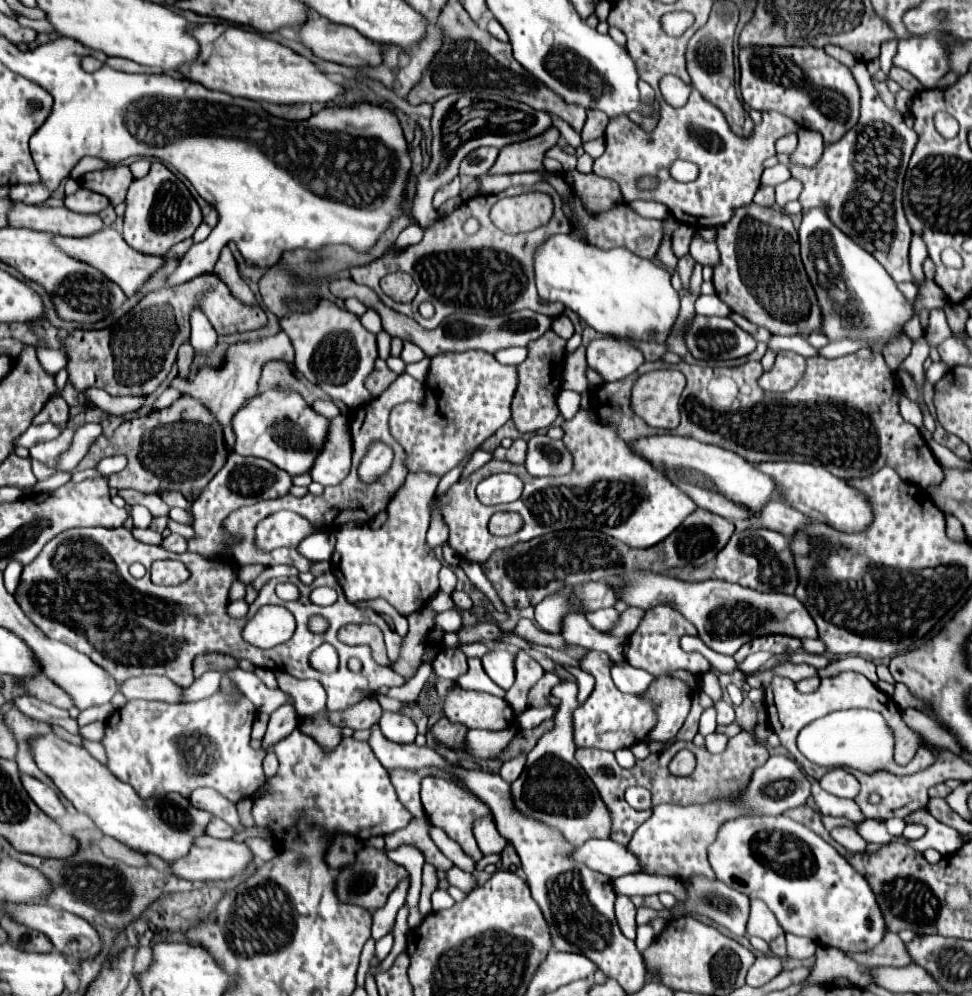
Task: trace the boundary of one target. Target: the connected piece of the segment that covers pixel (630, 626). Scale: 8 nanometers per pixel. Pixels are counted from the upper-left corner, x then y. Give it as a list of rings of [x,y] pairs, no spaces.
[[[628,607],[620,615],[620,620],[618,624],[611,631],[606,632],[606,634],[614,637],[628,637],[632,634],[640,624],[645,614],[644,610],[637,607]]]

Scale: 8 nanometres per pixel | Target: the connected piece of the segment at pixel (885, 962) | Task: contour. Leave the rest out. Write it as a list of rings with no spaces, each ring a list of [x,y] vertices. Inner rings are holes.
[[[887,932],[883,936],[883,940],[871,950],[871,952],[863,952],[863,954],[847,954],[849,958],[853,958],[857,964],[869,966],[869,968],[877,968],[877,966],[907,966],[911,964],[911,958],[905,950],[903,940],[893,934]]]

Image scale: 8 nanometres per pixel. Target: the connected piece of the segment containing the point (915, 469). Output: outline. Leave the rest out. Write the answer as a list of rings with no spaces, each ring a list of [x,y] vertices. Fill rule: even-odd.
[[[861,348],[853,354],[845,354],[835,360],[827,360],[821,356],[807,358],[807,370],[803,380],[791,392],[765,392],[759,388],[757,380],[763,374],[761,362],[747,362],[735,368],[703,368],[689,366],[685,362],[673,364],[685,374],[687,386],[681,396],[681,424],[669,434],[679,434],[687,438],[695,438],[705,444],[715,444],[725,450],[731,450],[743,456],[749,462],[767,462],[767,460],[795,460],[795,462],[813,462],[827,468],[837,478],[863,478],[875,474],[883,466],[891,466],[903,480],[917,484],[919,488],[927,488],[929,484],[939,484],[943,480],[943,472],[935,456],[931,454],[927,442],[921,432],[905,422],[899,414],[899,384],[895,374],[887,368],[879,350]],[[713,378],[731,378],[737,386],[737,396],[725,408],[715,402],[709,394],[709,382]],[[869,404],[877,404],[879,412],[869,412]]]

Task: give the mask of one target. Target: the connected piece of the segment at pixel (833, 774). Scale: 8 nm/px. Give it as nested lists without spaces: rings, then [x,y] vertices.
[[[835,768],[835,770],[829,770],[829,774],[825,778],[819,780],[821,788],[833,796],[839,796],[839,798],[855,798],[859,794],[859,782],[853,774],[849,774],[847,770],[841,770],[841,768]]]

